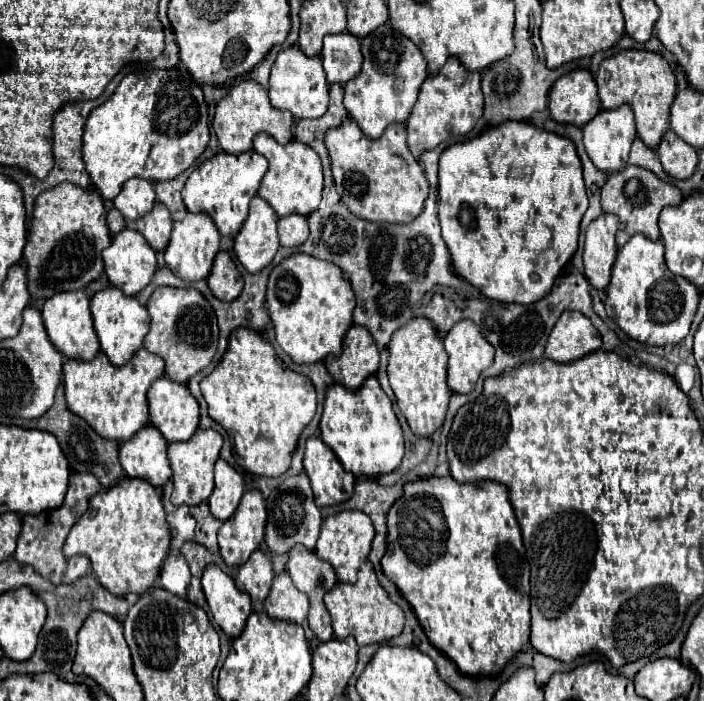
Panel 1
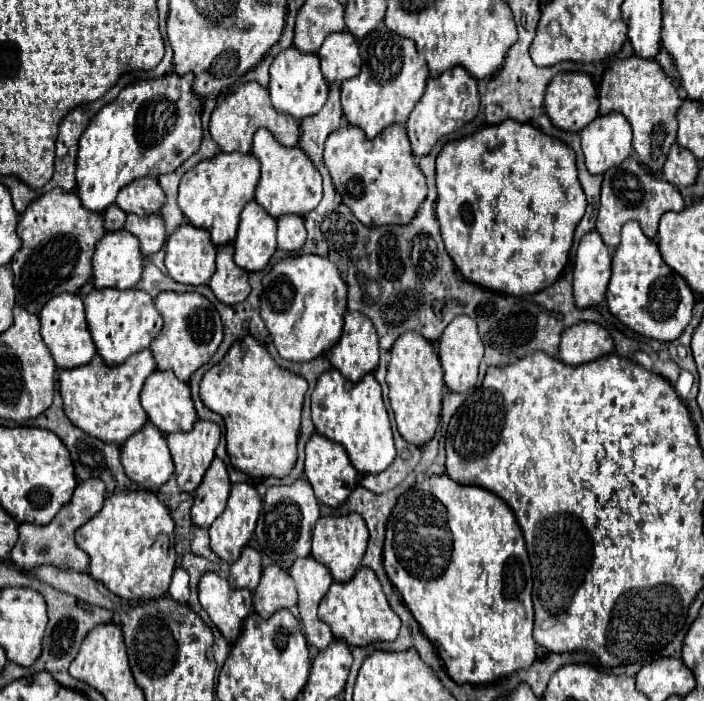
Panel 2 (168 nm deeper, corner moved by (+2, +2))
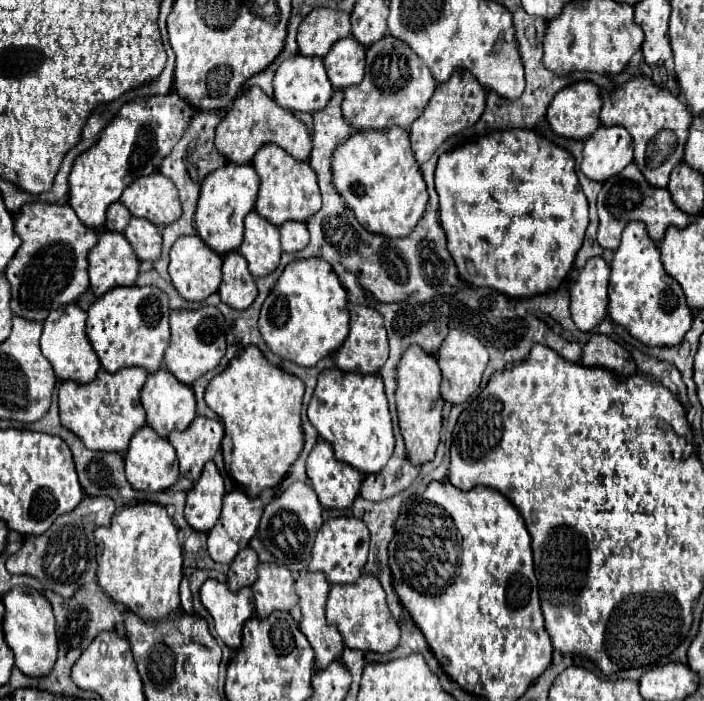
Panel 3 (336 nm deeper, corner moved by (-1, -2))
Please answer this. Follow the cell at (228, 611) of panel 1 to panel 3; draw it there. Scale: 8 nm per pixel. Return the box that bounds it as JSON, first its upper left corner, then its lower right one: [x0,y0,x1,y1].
[201,579,253,647]

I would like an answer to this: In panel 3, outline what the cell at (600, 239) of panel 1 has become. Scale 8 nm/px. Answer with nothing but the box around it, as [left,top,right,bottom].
[571,257,609,331]

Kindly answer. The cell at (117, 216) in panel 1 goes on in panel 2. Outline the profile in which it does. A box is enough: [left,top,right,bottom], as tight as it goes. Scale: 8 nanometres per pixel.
[104,205,126,231]

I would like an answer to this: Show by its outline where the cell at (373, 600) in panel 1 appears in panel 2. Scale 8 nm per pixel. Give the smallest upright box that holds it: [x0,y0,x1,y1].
[318,567,400,647]

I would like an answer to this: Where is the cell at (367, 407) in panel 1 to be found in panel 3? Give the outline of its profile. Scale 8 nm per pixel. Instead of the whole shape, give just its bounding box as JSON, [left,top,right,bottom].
[307,367,395,475]

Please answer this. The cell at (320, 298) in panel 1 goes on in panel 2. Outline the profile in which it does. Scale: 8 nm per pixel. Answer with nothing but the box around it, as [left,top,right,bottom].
[262,255,348,361]

